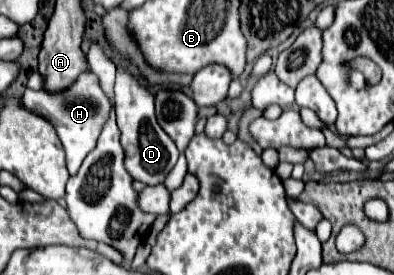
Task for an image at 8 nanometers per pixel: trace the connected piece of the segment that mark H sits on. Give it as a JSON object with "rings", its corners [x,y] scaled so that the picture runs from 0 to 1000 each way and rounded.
{"rings":[[[216,262],[195,284],[195,298],[150,342],[124,342],[114,327],[79,327],[69,320],[58,356],[53,356],[58,385],[94,407],[99,422],[109,422],[114,436],[124,436],[135,451],[135,465],[145,473],[155,524],[165,538],[165,575],[170,575],[170,618],[180,640],[195,633],[206,589],[216,582],[216,567],[236,545],[236,531],[246,524],[251,480],[261,473],[261,451],[277,429],[277,400],[282,400],[282,371],[277,356],[261,342],[251,291],[241,284],[236,262]]]}

